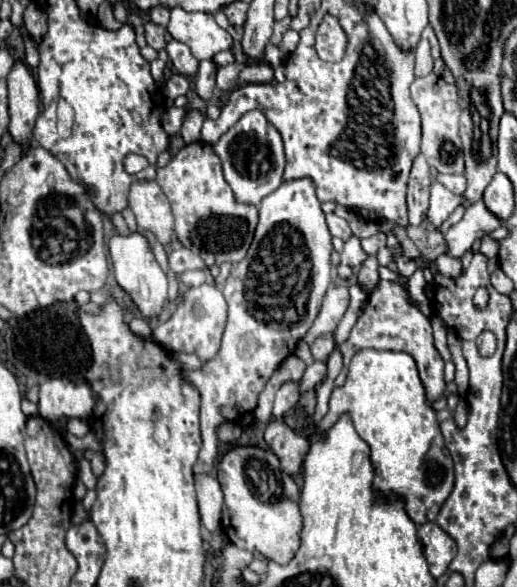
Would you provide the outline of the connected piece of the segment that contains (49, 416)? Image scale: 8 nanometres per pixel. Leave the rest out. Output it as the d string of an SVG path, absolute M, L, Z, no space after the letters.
M49 379L39 385L39 415L47 421L61 417L87 417L95 407L95 391L89 383L75 385L63 379Z

